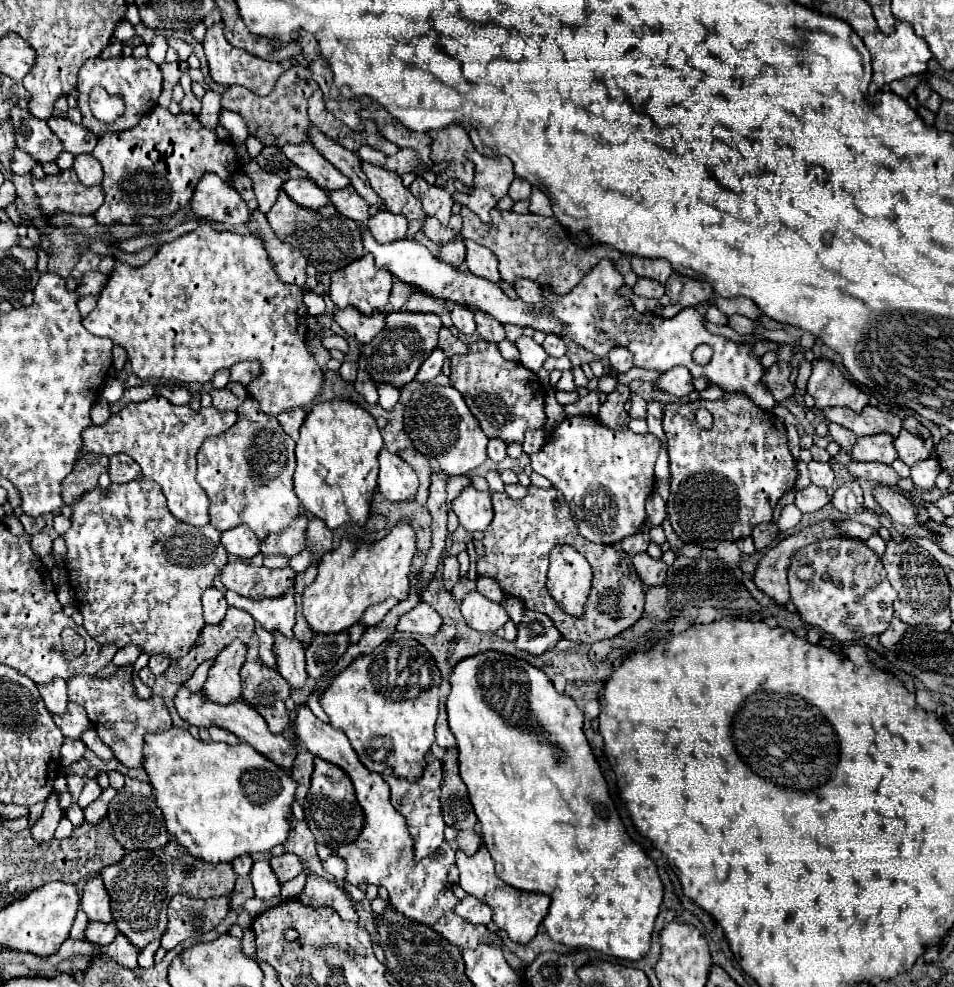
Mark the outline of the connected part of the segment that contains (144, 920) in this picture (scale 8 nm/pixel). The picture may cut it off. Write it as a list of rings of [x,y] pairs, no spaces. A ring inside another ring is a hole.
[[[170,840],[166,848],[160,850],[132,850],[122,858],[122,862],[104,868],[100,878],[104,880],[104,886],[110,894],[112,916],[118,930],[138,948],[144,948],[152,940],[162,938],[168,928],[168,902],[174,894],[200,900],[220,898],[230,894],[236,882],[232,864],[204,864],[204,860],[196,860],[190,852],[184,852],[176,840]],[[186,864],[194,868],[192,876],[182,874]]]

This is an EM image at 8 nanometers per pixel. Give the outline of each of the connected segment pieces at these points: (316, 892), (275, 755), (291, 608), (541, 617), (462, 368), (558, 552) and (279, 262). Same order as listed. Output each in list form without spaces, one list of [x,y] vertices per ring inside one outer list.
[[[314,872],[307,875],[306,885],[301,895],[298,897],[301,903],[306,906],[332,906],[344,920],[358,920],[358,914],[352,906],[352,900],[344,886],[332,884]]]
[[[178,688],[174,704],[176,704],[176,710],[178,710],[180,718],[186,720],[188,724],[198,726],[198,728],[220,726],[220,728],[236,734],[240,740],[244,740],[246,744],[250,744],[254,750],[258,750],[260,754],[264,754],[274,764],[282,766],[284,770],[292,770],[292,766],[296,762],[296,754],[298,754],[296,742],[290,736],[272,734],[268,730],[268,726],[264,724],[264,718],[252,706],[248,706],[244,700],[236,700],[236,704],[216,704],[216,702],[210,702],[202,692],[190,692],[186,688]]]
[[[294,590],[286,592],[280,598],[264,598],[260,602],[248,600],[233,591],[226,591],[226,602],[236,608],[246,608],[250,616],[264,626],[272,636],[280,632],[282,636],[294,636],[294,612],[296,612],[296,602],[294,602]]]
[[[526,610],[522,622],[516,626],[516,648],[526,650],[530,654],[542,654],[548,648],[554,648],[556,642],[562,638],[560,632],[554,628],[552,620],[542,612]]]
[[[486,340],[470,342],[468,352],[452,356],[450,362],[450,384],[464,394],[470,412],[478,418],[488,438],[522,442],[528,428],[544,426],[544,390],[540,394],[540,382],[536,386],[536,374],[524,368],[520,362],[504,360],[496,344],[486,344]]]
[[[554,548],[550,552],[548,590],[570,616],[582,616],[588,598],[592,570],[574,548]]]
[[[260,210],[252,212],[254,216],[254,224],[256,228],[250,228],[252,234],[258,236],[258,232],[264,236],[264,248],[272,260],[272,264],[276,266],[276,274],[282,278],[282,282],[292,282],[298,284],[300,288],[304,288],[306,292],[312,292],[306,286],[306,258],[290,244],[284,244],[282,240],[278,240],[274,236],[274,232],[270,230],[266,216]]]

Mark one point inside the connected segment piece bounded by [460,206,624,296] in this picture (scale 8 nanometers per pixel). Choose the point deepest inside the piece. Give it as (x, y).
(541, 250)

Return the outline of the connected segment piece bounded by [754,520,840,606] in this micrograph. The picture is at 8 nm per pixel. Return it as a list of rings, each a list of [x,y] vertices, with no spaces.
[[[824,520],[818,522],[814,526],[804,528],[798,534],[792,534],[788,538],[784,538],[778,546],[770,548],[764,552],[764,556],[760,558],[756,570],[754,570],[754,584],[768,594],[772,600],[776,600],[776,604],[786,604],[790,600],[788,594],[788,582],[786,582],[786,570],[790,566],[790,556],[794,550],[804,548],[816,540],[824,540],[830,536],[840,536],[834,522]]]

